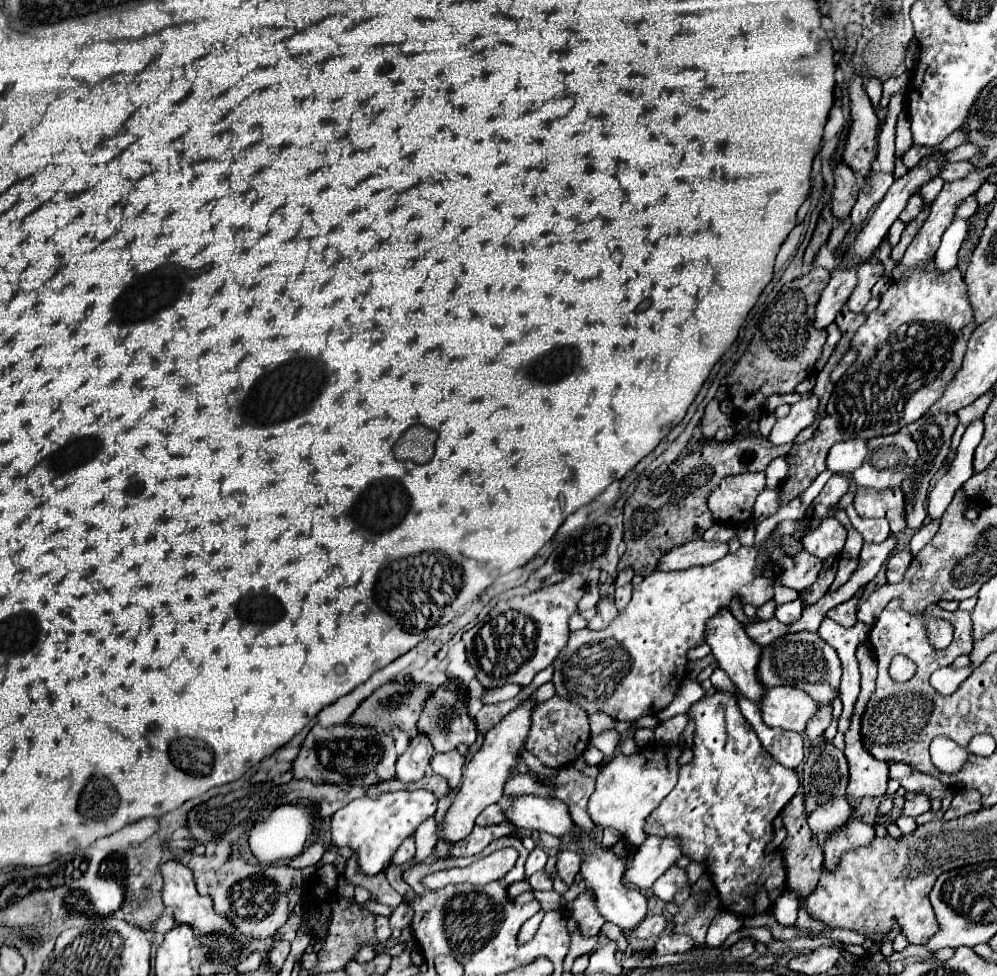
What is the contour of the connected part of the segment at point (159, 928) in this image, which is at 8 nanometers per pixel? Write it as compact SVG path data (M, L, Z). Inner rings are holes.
M162 913L160 919L154 921L154 941L160 945L162 939L164 939L164 935L166 935L172 927L174 927L174 917L168 915L168 913Z

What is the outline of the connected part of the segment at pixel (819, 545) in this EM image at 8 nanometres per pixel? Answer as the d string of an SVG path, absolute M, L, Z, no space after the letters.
M834 517L824 519L822 527L806 535L802 541L804 549L810 551L812 555L818 555L818 559L822 561L832 555L840 557L844 543L846 543L846 529Z

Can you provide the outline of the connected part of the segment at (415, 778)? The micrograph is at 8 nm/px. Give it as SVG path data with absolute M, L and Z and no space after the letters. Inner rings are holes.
M426 735L414 737L408 743L406 751L396 761L396 777L408 785L418 783L424 777L432 755L434 755L434 747L430 739Z

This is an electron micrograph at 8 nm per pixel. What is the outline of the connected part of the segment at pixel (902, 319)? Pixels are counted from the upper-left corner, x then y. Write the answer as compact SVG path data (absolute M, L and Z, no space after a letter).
M930 263L924 269L912 271L902 281L892 281L890 289L880 299L880 307L872 311L866 323L856 331L852 345L858 349L858 359L834 385L832 397L826 405L826 417L816 427L814 437L806 443L794 443L790 453L786 455L789 470L784 481L786 485L780 485L780 507L802 495L810 487L810 483L826 469L826 455L834 443L846 441L850 437L874 439L880 435L892 435L924 415L934 405L934 401L938 401L938 395L942 395L950 379L962 369L966 343L974 327L978 325L974 323L974 311L968 301L966 283L958 267L950 269L944 275L938 275L934 263Z

